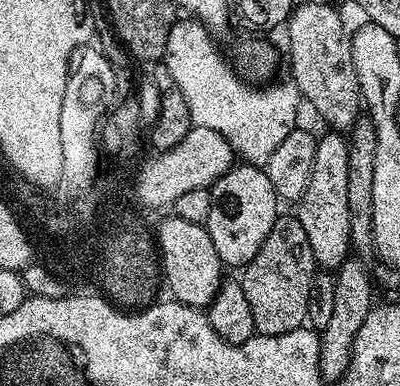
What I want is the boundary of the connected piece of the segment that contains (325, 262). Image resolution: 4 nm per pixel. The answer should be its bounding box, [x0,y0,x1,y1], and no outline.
[295,132,351,272]

